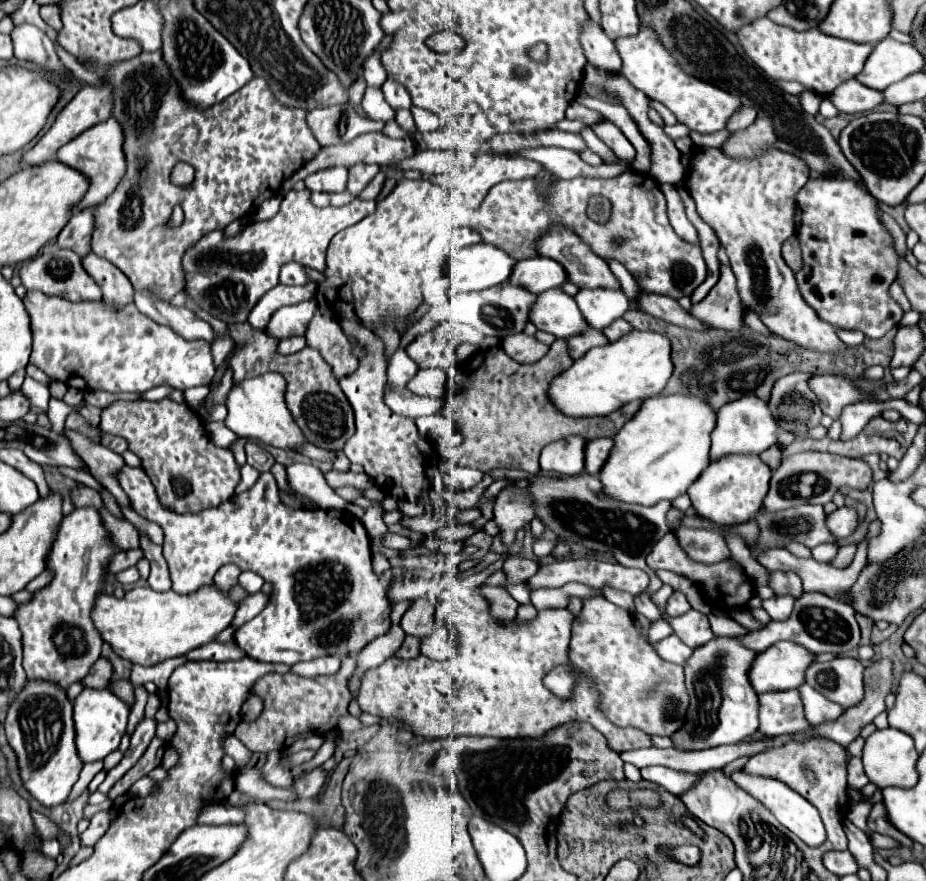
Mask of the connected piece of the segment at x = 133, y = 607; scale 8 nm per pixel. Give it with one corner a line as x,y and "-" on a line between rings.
136,586
128,590
124,598
112,594
96,596
92,620
94,626
98,626
102,640
108,642
120,658
140,666
156,666
212,642
214,636
230,626
238,600
244,596
246,592
238,586
234,586
230,594
222,594
216,586
204,586
188,596
180,596
174,590
156,592
150,586

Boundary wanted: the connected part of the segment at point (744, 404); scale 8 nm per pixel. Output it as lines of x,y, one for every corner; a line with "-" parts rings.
744,396
718,410
718,422
712,432
712,460
726,454
760,454
778,442
778,420
768,408
768,402
758,400
758,396

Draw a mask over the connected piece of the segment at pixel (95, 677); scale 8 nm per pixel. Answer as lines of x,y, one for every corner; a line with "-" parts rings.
100,658
90,674
82,680
82,688
94,688
94,690
100,690
100,688
106,688
108,682
110,682
110,676
112,676
112,664
104,658

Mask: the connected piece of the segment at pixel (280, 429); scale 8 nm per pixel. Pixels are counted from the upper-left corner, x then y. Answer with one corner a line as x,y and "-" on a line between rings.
264,374
256,378
248,378
244,382
232,384
228,396
226,396
226,426
236,432
238,436
252,438
262,444
272,444
278,448
290,448
296,450
302,446
304,434
296,426
290,410
286,408
284,402
284,390
286,390
286,380
280,374

